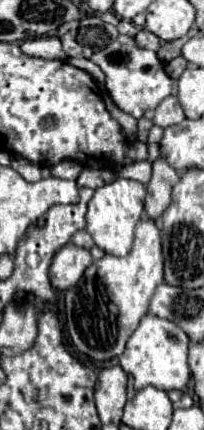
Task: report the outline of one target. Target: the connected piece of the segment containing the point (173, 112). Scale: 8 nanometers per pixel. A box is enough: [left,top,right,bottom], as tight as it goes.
[154,96,186,128]

